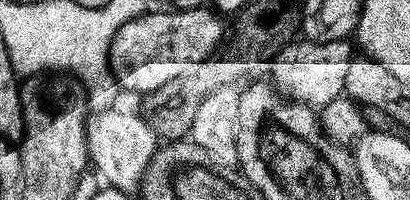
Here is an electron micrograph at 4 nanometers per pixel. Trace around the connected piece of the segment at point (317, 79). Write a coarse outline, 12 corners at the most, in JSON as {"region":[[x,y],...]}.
{"region":[[347,39],[293,41],[270,60],[283,98],[312,109],[345,92]]}

